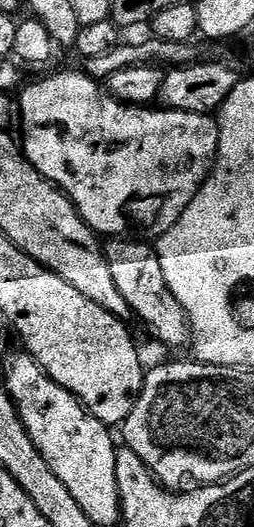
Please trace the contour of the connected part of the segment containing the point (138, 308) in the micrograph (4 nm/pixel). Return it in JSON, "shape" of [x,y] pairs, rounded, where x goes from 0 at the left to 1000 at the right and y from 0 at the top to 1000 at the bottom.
{"shape":[[[453,452],[417,465],[413,476],[429,512],[476,565],[508,573],[520,594],[563,605],[571,620],[610,645],[630,645],[657,660],[720,660],[756,651],[752,613],[736,609],[736,590],[697,573],[681,550],[650,535],[650,512],[634,512],[622,476],[591,461],[547,452]]]}

